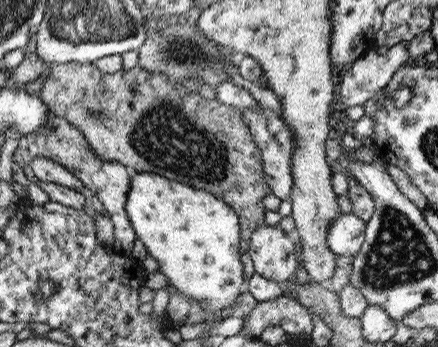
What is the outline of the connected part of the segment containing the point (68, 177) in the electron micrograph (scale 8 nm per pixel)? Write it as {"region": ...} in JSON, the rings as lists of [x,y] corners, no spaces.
{"region":[[[34,156],[29,166],[32,169],[32,174],[38,180],[71,188],[71,190],[84,195],[86,200],[89,199],[88,189],[84,188],[84,185],[80,183],[78,178],[75,178],[75,175],[68,168],[40,156]]]}

